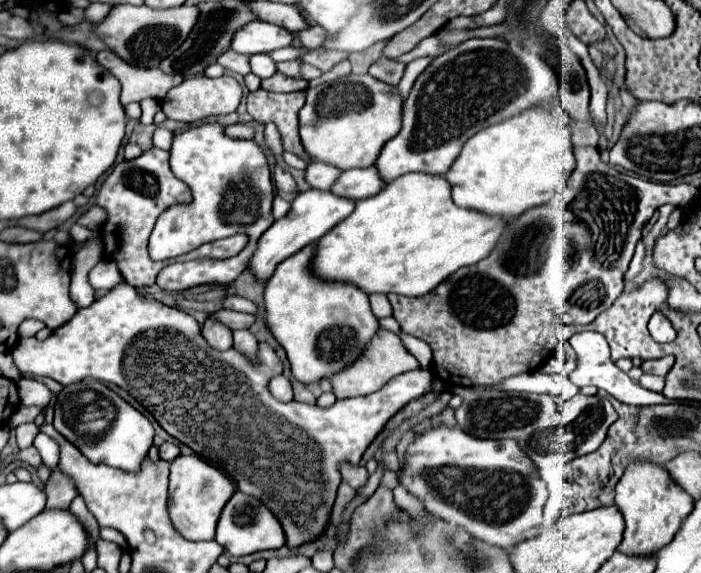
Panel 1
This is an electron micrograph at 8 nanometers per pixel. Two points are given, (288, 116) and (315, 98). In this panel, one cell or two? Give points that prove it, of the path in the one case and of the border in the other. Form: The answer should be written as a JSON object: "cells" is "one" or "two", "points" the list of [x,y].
{"cells":"two","points":[[305,90],[306,102],[298,113],[299,136],[310,161]]}

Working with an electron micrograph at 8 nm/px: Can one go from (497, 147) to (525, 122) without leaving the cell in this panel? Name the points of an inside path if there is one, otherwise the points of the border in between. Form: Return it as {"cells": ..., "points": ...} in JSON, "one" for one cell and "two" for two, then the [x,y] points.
{"cells":"one","points":[[511,134]]}

